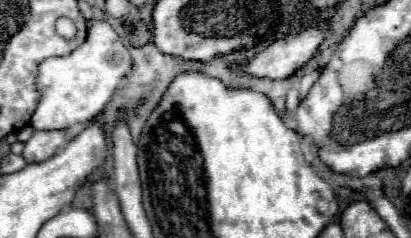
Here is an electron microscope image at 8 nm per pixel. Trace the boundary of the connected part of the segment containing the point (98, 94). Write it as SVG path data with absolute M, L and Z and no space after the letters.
M92 20L88 22L88 36L86 42L76 48L70 56L50 58L40 64L40 76L38 76L38 90L42 92L42 100L38 102L38 108L34 110L34 116L30 120L30 126L34 130L46 130L46 128L70 128L78 122L90 122L94 120L110 102L110 98L116 94L122 80L126 80L132 72L132 56L128 48L120 42L118 34L106 26L104 20Z

